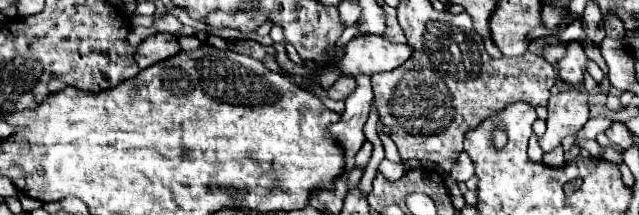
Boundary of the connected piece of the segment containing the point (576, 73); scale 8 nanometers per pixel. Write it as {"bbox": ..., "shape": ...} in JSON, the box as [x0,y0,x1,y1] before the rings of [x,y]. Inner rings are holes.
{"bbox":[558,41,588,89],"shape":[[[580,41],[568,43],[566,57],[558,61],[560,79],[564,79],[568,83],[568,87],[572,87],[572,89],[580,89],[584,83],[584,73],[588,71],[586,65],[588,65],[588,57],[582,49],[582,43]]]}

